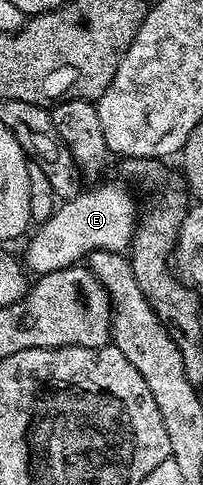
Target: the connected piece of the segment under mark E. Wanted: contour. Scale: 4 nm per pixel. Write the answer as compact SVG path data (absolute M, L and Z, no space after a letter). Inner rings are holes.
M101 185L82 191L76 197L62 200L46 221L40 222L28 238L23 265L30 274L40 275L71 268L84 262L89 254L102 249L125 253L133 244L139 208L121 185ZM97 188L98 189L93 189ZM33 272L33 273L32 273Z

